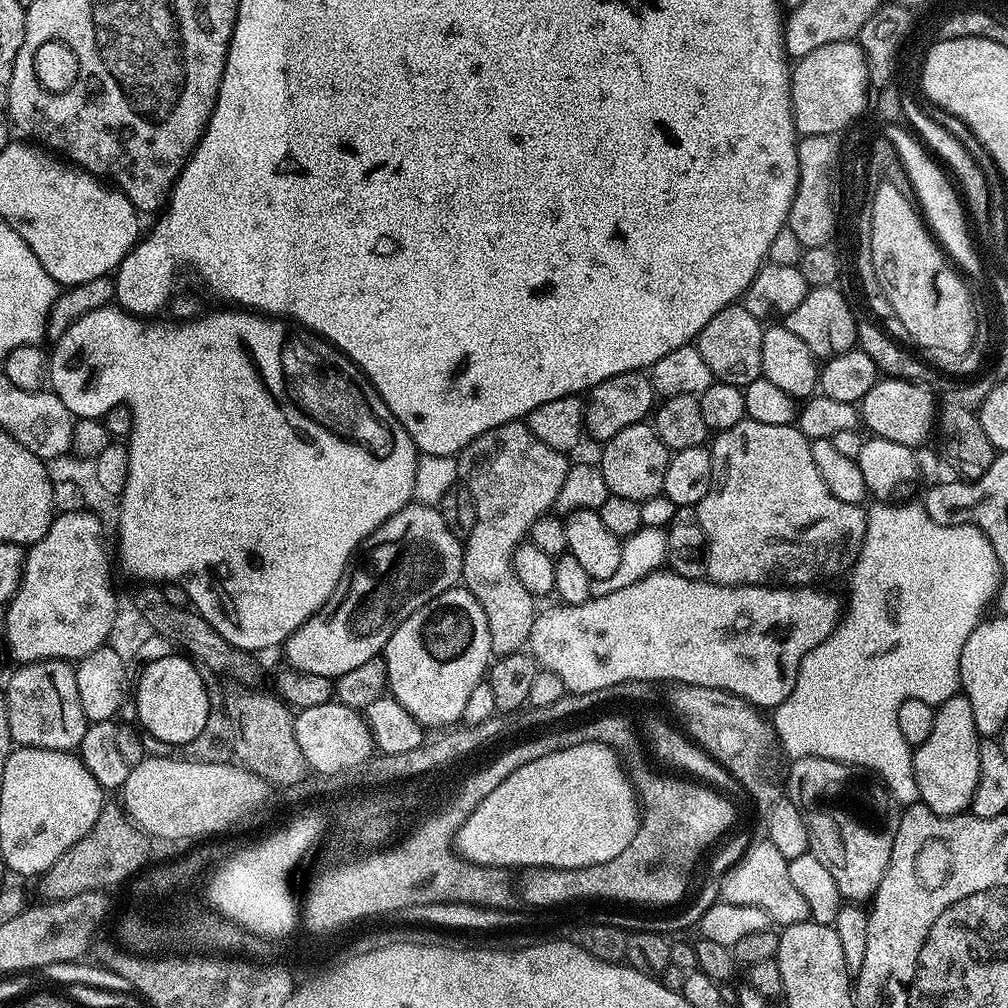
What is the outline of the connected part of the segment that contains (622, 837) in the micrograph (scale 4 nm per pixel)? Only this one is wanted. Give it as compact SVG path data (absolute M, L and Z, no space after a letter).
M586 742L534 758L483 793L475 810L456 831L454 848L465 860L494 868L585 868L610 862L630 846L630 838L640 828L641 815L636 789L617 752L605 744Z

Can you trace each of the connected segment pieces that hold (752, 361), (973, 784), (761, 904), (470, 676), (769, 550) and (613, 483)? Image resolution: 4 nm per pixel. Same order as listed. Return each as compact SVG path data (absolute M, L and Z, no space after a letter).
M737 302L718 310L718 314L714 314L714 318L710 318L710 322L706 322L706 326L702 326L702 330L694 341L694 347L702 354L706 366L710 366L713 381L744 389L750 382L761 379L764 330L765 325L758 318L754 318L754 314L750 314L750 310L746 310L743 303Z
M964 695L951 696L938 705L930 735L927 736L926 742L919 744L912 754L912 773L918 782L919 803L925 804L939 816L958 816L971 809L974 790L978 786L981 739L982 737L974 726L974 710L970 710L970 702Z
M760 838L757 844L749 843L748 849L729 867L732 869L725 874L724 881L718 887L719 899L742 906L758 906L758 910L766 910L773 925L787 926L809 919L806 901L792 885L788 862L767 838Z
M451 588L410 614L389 638L382 653L388 671L388 692L420 724L455 725L463 717L474 686L485 679L491 651L490 630L482 606L467 588Z
M747 418L724 431L717 431L710 444L712 454L712 481L706 498L695 505L698 522L702 522L706 553L708 552L707 579L714 584L754 584L757 586L816 586L819 580L828 580L839 572L847 573L856 563L862 550L862 542L866 538L866 522L868 513L861 505L850 502L838 502L830 490L826 490L826 482L822 482L822 474L818 474L818 466L814 466L812 441L800 433L795 423L782 426L770 426L766 422L754 422Z
M641 422L618 430L614 438L603 441L601 448L604 449L600 452L598 467L611 495L642 501L663 493L670 453L651 423Z

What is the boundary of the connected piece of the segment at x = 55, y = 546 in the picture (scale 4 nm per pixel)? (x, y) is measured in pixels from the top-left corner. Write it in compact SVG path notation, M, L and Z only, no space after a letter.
M89 510L62 512L53 519L50 530L40 541L27 549L24 557L24 577L14 598L8 601L5 628L2 636L8 639L8 648L20 664L34 660L66 660L79 662L94 650L105 647L110 626L118 607L108 577L108 552L104 549L104 528Z

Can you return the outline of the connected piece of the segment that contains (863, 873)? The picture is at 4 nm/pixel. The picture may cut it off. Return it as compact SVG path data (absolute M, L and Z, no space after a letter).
M797 756L787 769L786 784L808 827L808 847L825 864L826 870L834 874L841 897L848 902L871 901L886 874L902 811L901 805L884 787L883 779L857 764L817 756Z

